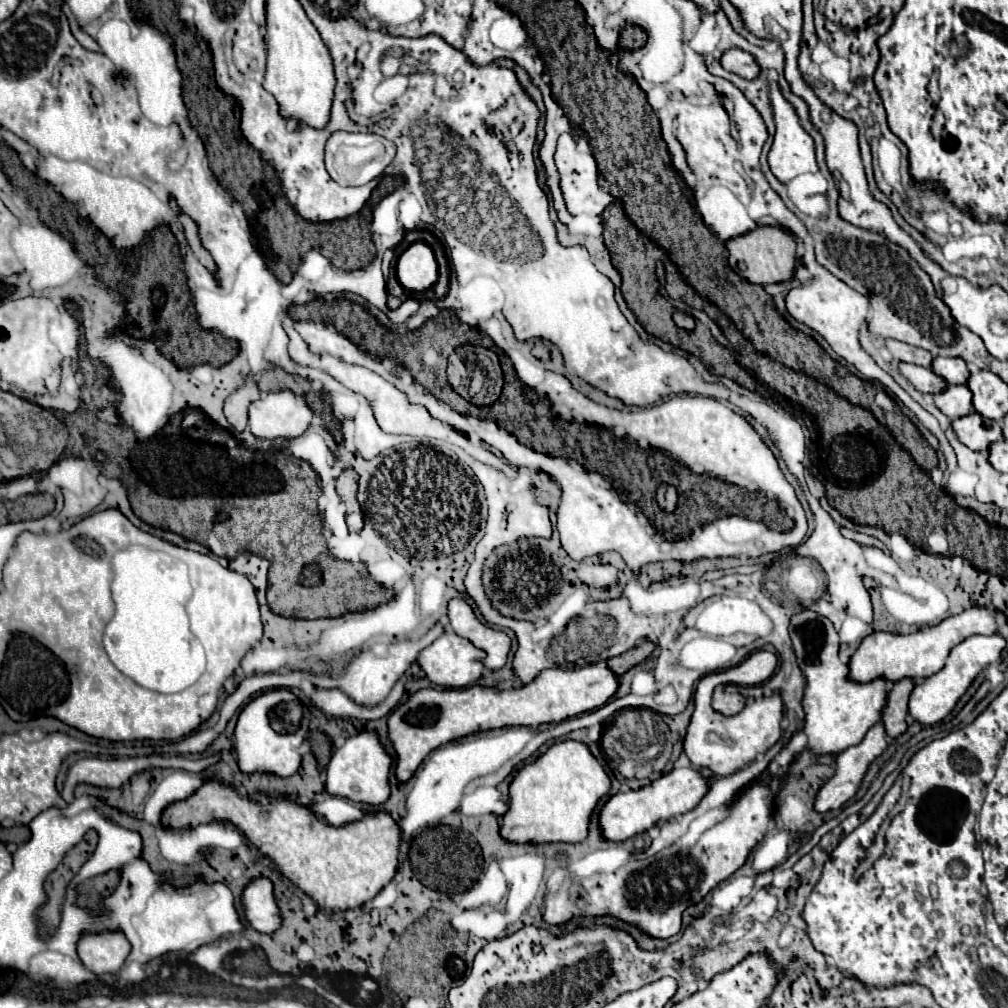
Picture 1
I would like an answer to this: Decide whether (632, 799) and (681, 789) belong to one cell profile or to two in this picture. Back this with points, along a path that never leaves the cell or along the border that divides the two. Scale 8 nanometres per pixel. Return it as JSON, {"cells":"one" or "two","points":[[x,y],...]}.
{"cells":"one","points":[[657,797]]}

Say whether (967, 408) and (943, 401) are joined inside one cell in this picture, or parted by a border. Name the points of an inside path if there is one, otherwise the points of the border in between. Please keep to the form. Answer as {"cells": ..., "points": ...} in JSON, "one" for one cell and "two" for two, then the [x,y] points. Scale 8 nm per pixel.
{"cells":"one","points":[[955,408]]}

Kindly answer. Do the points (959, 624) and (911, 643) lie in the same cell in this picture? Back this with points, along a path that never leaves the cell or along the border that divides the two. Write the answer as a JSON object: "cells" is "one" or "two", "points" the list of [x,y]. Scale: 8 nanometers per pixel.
{"cells":"one","points":[[944,631]]}

